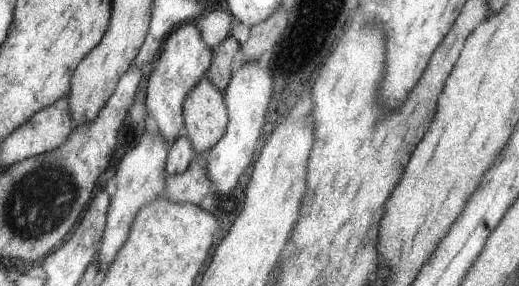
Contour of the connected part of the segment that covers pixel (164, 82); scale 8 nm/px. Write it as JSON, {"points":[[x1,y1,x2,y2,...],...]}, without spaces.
{"points":[[193,22,181,24,163,40,159,55,150,66,145,104,147,116,156,122,156,128,168,144,184,134,186,123,183,119,183,102,187,94,206,76,212,60,213,52]]}

